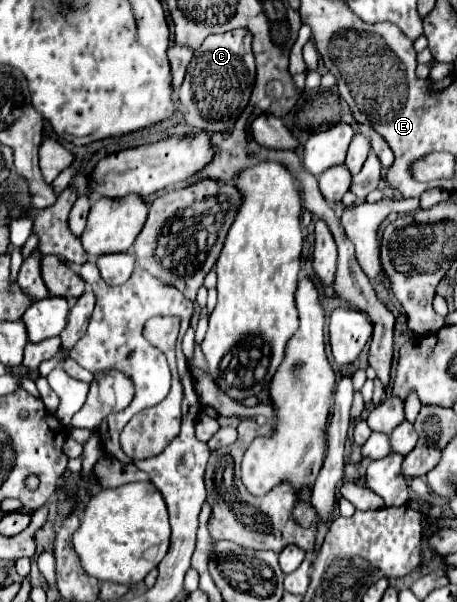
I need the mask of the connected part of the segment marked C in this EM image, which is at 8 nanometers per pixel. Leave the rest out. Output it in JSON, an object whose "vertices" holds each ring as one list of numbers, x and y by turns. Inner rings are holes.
{"vertices":[[235,29,223,35,209,35,203,45,193,53,193,59,185,73,185,81,179,89,179,99,185,109,183,119,187,125,211,133,231,131,235,123,233,115,241,113,247,107,255,85,255,59,251,41,251,31]]}

